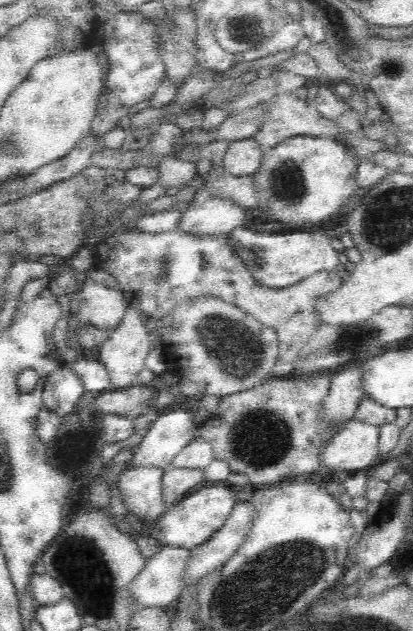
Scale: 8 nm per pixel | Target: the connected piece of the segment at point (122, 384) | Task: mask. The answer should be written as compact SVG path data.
M131 306L126 308L120 324L111 330L99 347L99 361L106 367L110 389L127 389L138 384L138 374L144 370L147 356L152 349L150 332L145 328L145 317Z

